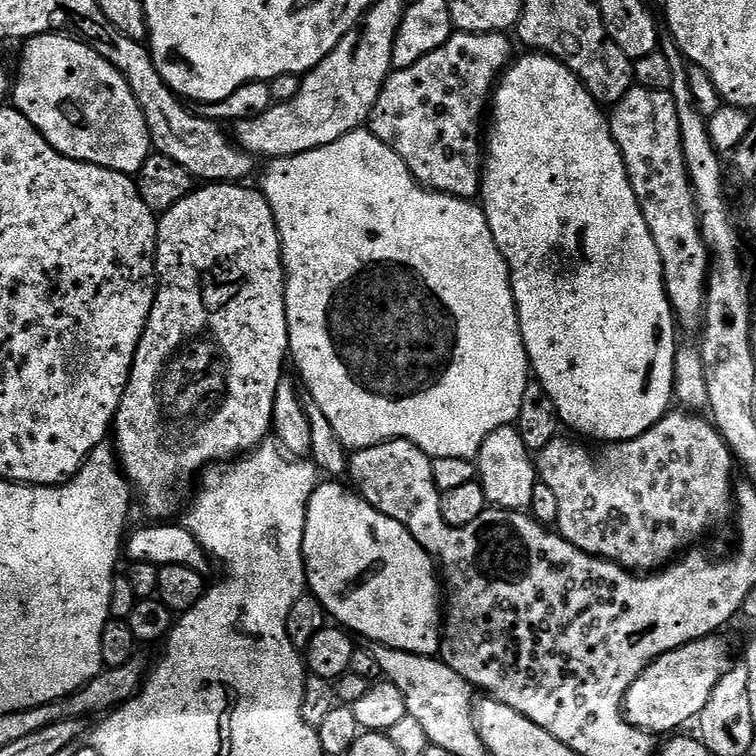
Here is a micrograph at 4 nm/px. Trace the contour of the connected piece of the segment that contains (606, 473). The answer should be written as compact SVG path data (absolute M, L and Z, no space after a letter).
M669 410L665 416L646 434L642 434L633 440L621 440L607 445L605 452L600 452L595 456L588 448L583 448L580 444L575 444L572 440L557 438L550 442L542 451L535 453L534 463L536 475L539 483L550 486L550 491L558 497L558 518L555 527L565 540L570 541L574 546L578 546L586 554L600 556L604 560L609 560L615 564L620 564L627 568L629 572L637 574L647 574L653 570L659 570L669 563L673 558L679 557L685 550L691 549L695 540L703 538L707 532L715 530L719 524L729 523L730 517L734 512L734 479L732 480L732 468L734 461L732 452L726 446L726 442L721 438L720 432L716 429L711 419L702 417L692 410Z

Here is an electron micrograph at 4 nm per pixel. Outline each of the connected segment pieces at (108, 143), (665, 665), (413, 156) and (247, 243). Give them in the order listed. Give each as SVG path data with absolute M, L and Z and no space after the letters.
M68 34L33 36L31 40L23 45L23 48L24 53L20 56L20 69L14 72L14 87L10 92L10 100L16 109L44 135L46 142L50 142L50 146L54 146L54 150L58 150L63 156L81 160L87 164L97 164L115 172L126 172L129 174L139 172L140 168L146 162L146 158L153 151L153 146L152 139L148 133L148 127L146 126L146 118L138 106L138 98L134 98L134 90L130 90L128 79L110 61L102 58L102 54L95 52L91 43L85 42L80 38L73 38Z
M720 634L704 636L652 660L650 666L638 674L630 690L626 690L624 717L634 726L653 734L672 734L683 729L680 727L687 720L695 721L700 712L706 710L714 686L718 686L722 674L730 667L728 644L722 637Z
M453 31L446 46L438 46L438 50L434 50L434 54L426 54L426 58L414 62L414 66L395 69L382 86L382 90L378 94L378 102L374 102L372 107L370 130L383 144L390 146L390 150L394 150L394 154L398 154L398 158L402 158L402 162L406 162L410 174L423 188L431 188L434 192L444 192L448 196L457 196L460 200L475 201L479 197L482 183L482 128L480 132L480 123L483 120L485 123L486 113L489 111L490 101L500 77L504 75L508 65L513 63L511 39L513 40L511 35L502 32Z
M240 182L205 183L186 198L182 198L182 202L175 204L169 212L163 213L156 225L156 301L150 310L150 318L146 322L142 338L138 342L132 373L124 387L124 397L118 406L114 421L114 447L118 453L120 467L128 477L139 503L140 500L144 503L145 510L152 518L175 517L172 515L179 510L180 499L184 496L184 480L190 479L195 472L203 473L217 462L228 462L259 448L273 431L274 394L278 390L280 377L286 372L284 360L286 364L290 356L284 293L284 259L280 249L278 226L274 222L274 210L270 210L270 202L266 202L263 191L256 189L255 192L252 188L244 187L248 186Z

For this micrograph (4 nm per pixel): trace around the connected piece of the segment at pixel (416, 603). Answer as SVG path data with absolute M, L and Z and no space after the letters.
M317 483L316 489L313 490L312 497L308 503L308 509L306 510L304 569L308 572L308 588L311 595L319 598L324 611L328 613L329 617L337 625L343 626L349 633L355 634L357 637L359 637L358 635L365 636L368 642L372 644L385 644L387 648L397 648L398 650L406 650L414 654L422 654L423 656L436 656L440 650L440 637L442 635L442 584L438 579L437 565L428 552L422 550L422 546L418 546L418 542L412 537L410 530L406 530L406 526L394 522L394 518L386 518L386 514L382 514L377 508L367 504L363 496L349 490L347 487L344 489L340 484L343 483Z

